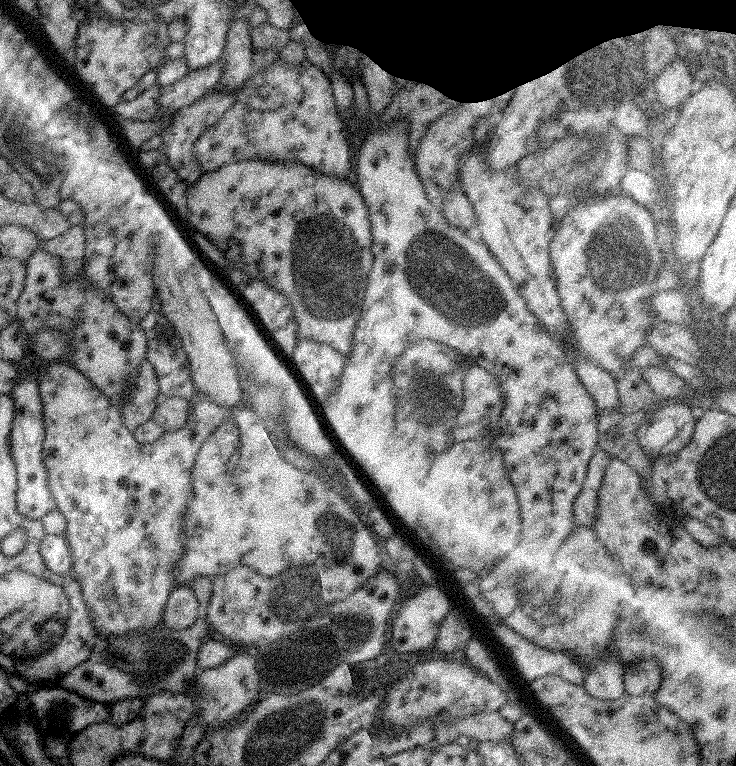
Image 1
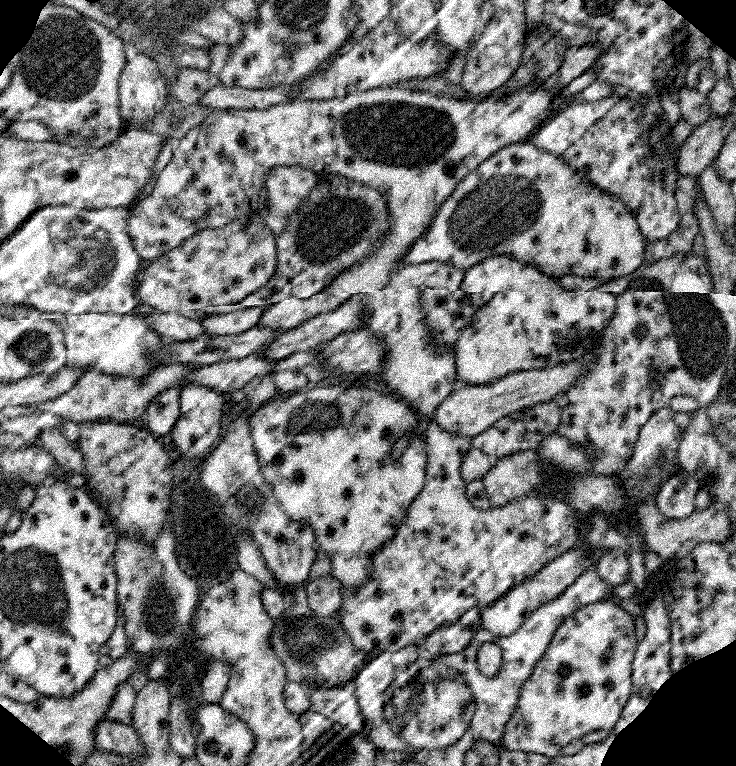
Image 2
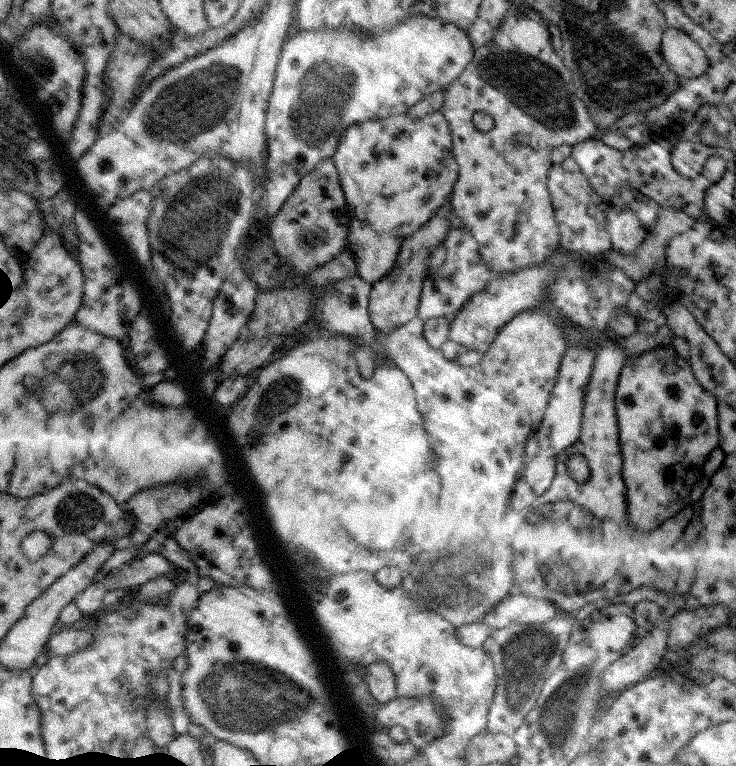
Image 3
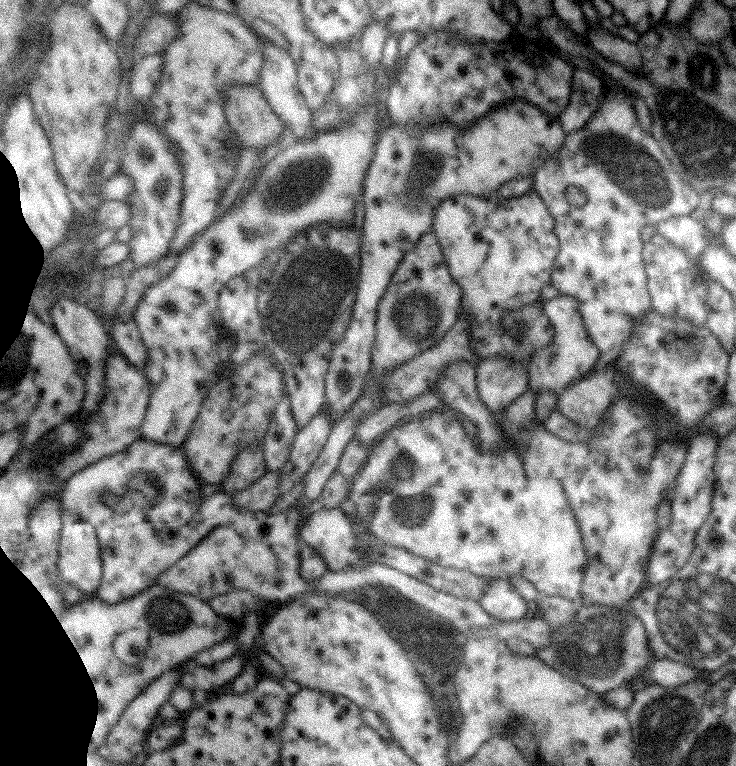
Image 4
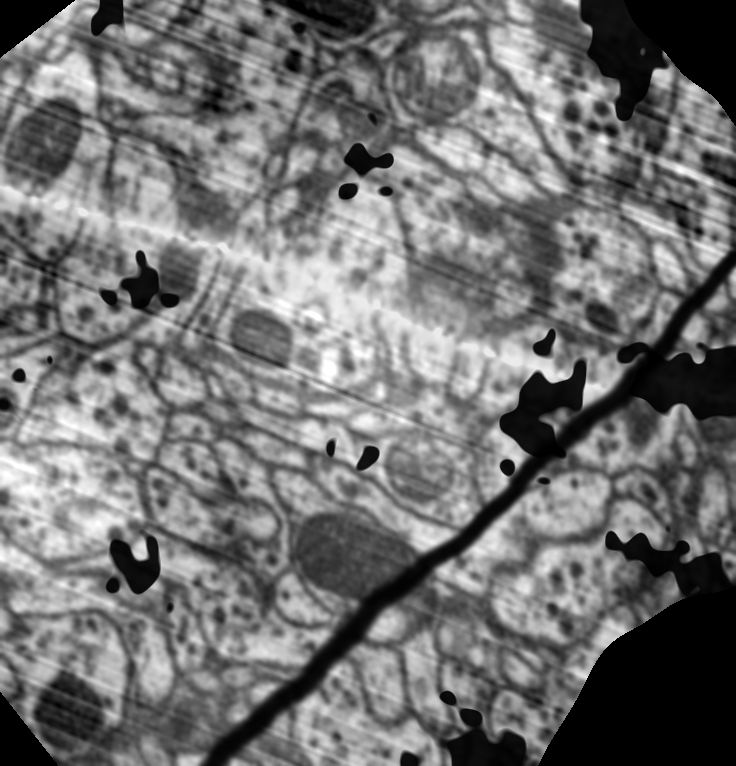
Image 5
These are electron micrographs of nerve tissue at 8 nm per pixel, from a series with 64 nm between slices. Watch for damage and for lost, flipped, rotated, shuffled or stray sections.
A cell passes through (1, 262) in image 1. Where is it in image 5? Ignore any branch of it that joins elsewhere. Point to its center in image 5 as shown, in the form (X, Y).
(668, 265)

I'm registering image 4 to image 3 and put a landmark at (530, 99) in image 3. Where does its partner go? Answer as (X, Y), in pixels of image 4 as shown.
(624, 174)

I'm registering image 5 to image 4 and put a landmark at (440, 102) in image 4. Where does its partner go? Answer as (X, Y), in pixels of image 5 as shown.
(545, 590)

